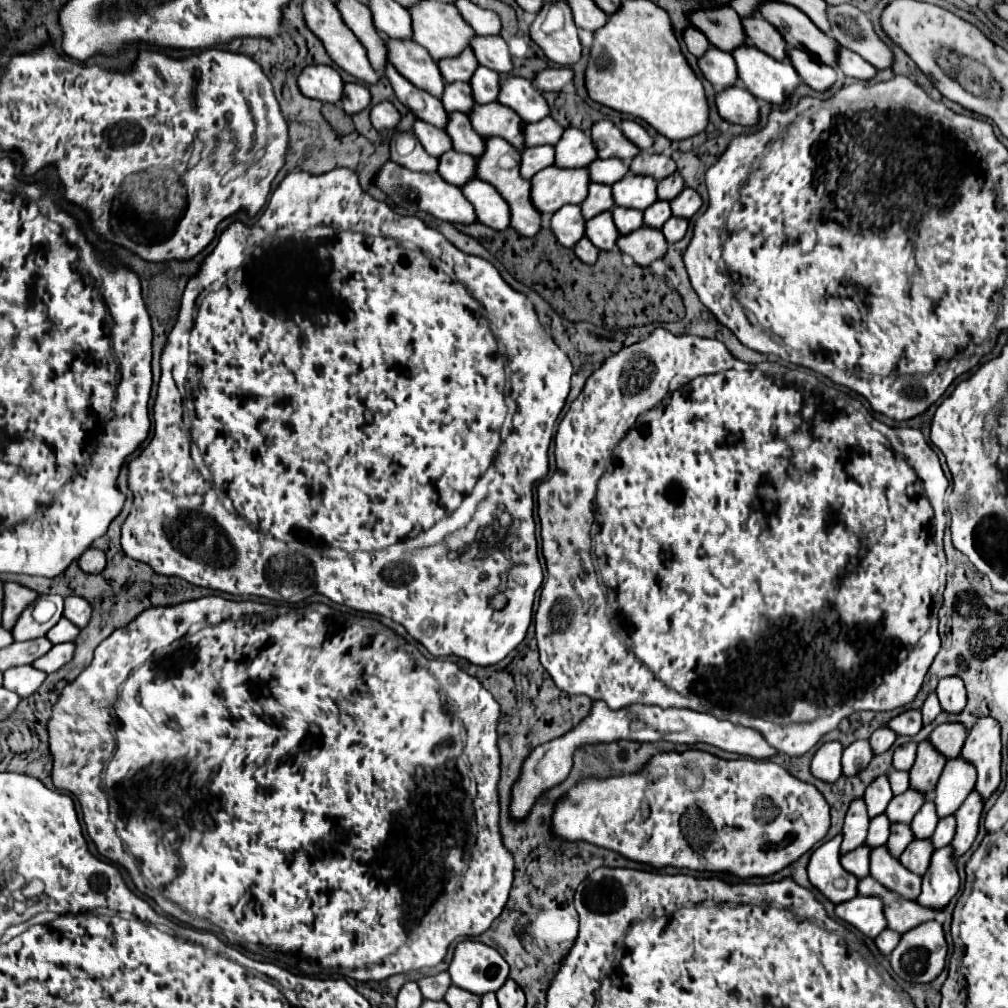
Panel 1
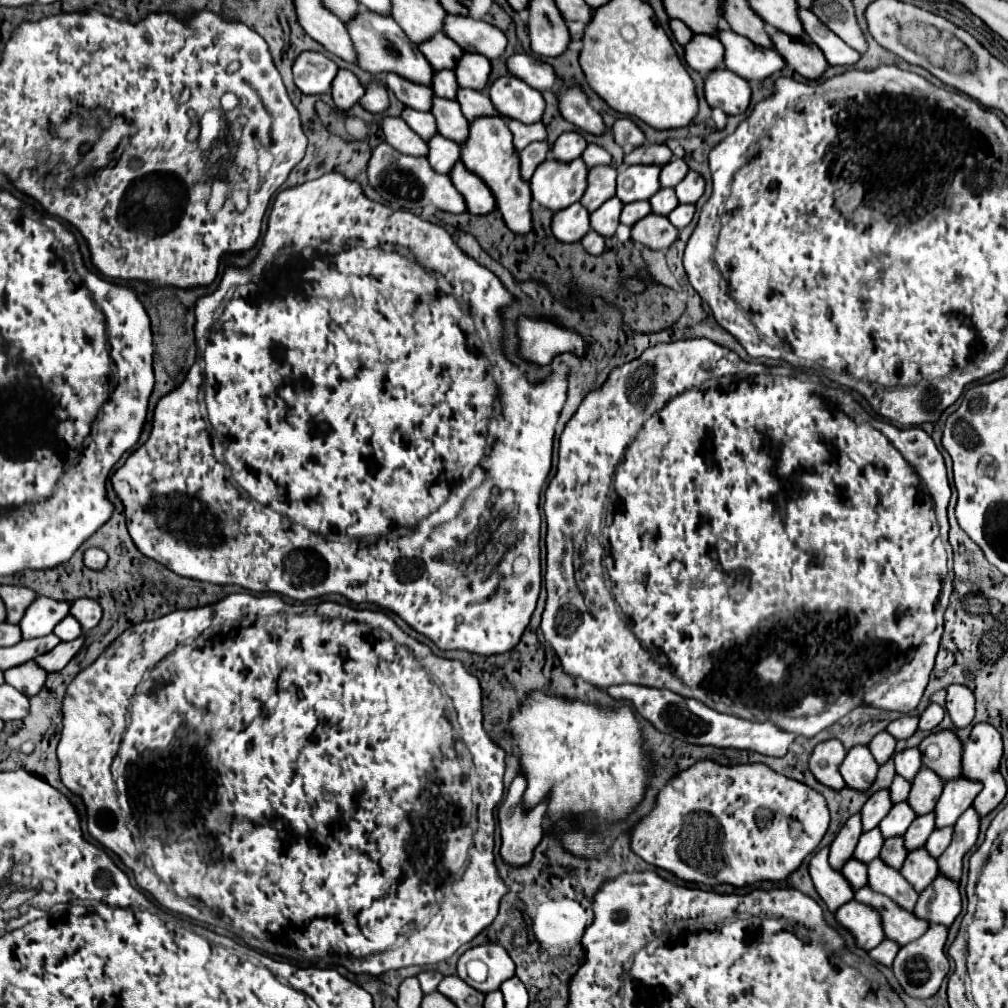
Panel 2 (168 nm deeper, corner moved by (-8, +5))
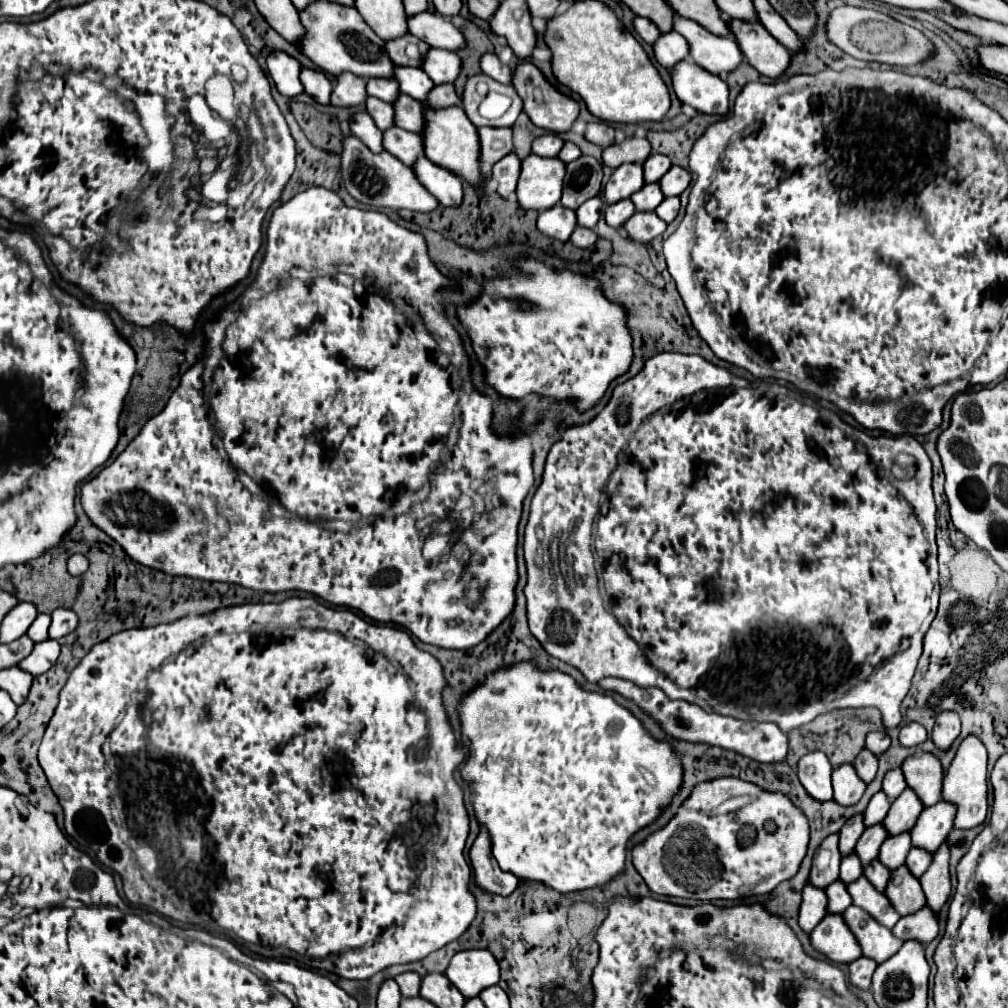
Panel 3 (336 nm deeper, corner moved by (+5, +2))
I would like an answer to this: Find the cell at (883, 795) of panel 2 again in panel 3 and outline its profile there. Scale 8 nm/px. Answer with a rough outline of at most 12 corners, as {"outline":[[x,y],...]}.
{"outline":[[862,814],[840,828],[838,850],[842,856],[854,852],[864,832]]}

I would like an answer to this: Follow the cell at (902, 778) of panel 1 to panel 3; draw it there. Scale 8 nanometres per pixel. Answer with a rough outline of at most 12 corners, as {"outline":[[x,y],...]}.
{"outline":[[884,792],[870,800],[864,810],[864,826],[886,818],[890,800]]}

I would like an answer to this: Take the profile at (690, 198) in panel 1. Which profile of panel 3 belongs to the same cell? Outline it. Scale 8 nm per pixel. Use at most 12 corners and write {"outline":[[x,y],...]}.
{"outline":[[672,166],[662,178],[664,196],[680,196],[690,184],[690,172]]}

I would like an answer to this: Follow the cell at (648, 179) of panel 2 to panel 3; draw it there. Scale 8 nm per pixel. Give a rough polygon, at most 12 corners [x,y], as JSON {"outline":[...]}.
{"outline":[[622,164],[606,184],[606,202],[644,186],[642,164]]}

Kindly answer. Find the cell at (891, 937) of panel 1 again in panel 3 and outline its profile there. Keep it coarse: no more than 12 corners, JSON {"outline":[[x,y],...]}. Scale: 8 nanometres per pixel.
{"outline":[[864,956],[848,966],[850,984],[870,990],[874,960]]}

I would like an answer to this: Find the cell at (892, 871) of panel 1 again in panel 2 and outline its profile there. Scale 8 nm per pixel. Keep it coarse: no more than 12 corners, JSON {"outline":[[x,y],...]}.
{"outline":[[879,857],[869,863],[871,889],[913,909],[915,887]]}

